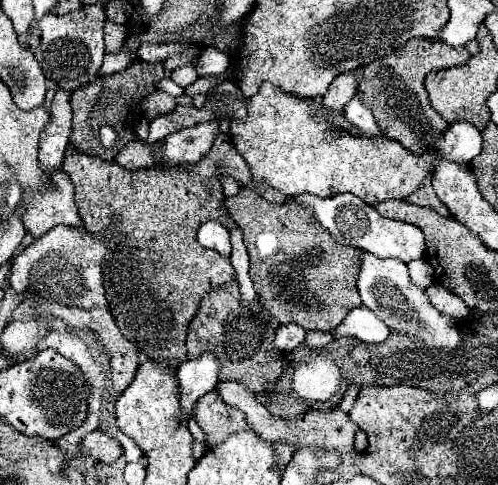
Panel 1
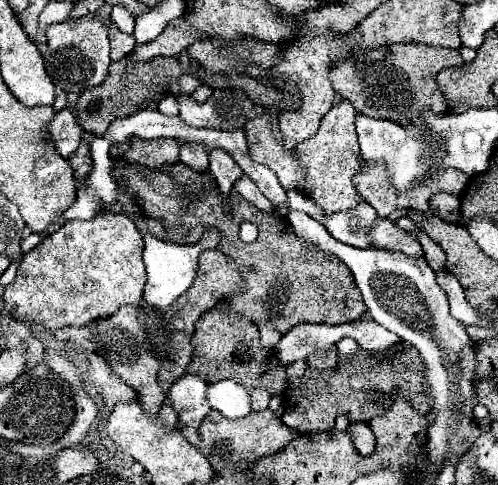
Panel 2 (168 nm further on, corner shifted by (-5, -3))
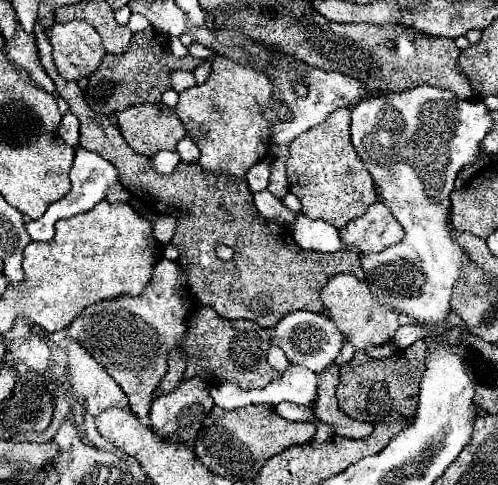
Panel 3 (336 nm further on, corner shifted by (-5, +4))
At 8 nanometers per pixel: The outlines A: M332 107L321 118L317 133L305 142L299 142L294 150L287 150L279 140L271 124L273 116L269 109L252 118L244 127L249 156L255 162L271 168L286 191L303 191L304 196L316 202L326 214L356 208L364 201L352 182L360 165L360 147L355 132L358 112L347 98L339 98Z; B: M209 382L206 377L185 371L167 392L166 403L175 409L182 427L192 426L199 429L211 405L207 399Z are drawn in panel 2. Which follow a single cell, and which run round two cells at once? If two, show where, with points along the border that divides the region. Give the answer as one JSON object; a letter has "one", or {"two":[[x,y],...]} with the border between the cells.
{"A":{"two":[[297,148],[298,160],[306,168],[306,180],[302,190]]},"B":"one"}

